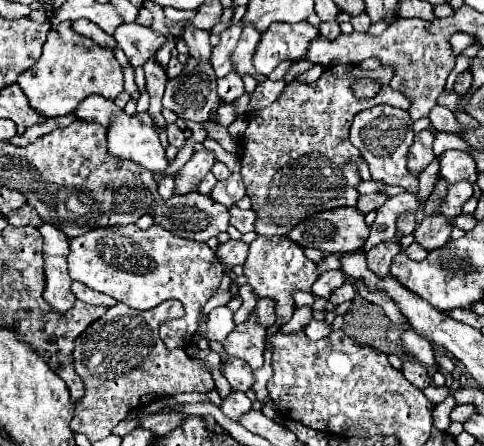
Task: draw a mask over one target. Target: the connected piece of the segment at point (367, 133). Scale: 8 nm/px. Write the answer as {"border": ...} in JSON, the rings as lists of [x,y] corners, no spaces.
{"border":[[[375,105],[355,115],[351,125],[351,143],[359,147],[363,159],[367,161],[373,179],[385,181],[389,185],[401,185],[409,193],[417,193],[419,181],[407,171],[407,153],[413,143],[413,121],[407,111],[391,105]]]}

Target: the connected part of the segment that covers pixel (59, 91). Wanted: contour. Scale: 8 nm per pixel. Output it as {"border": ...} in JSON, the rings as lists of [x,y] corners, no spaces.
{"border":[[[65,21],[51,27],[43,45],[43,55],[31,69],[27,69],[27,73],[23,73],[23,77],[19,77],[17,83],[35,109],[47,117],[59,117],[73,113],[79,103],[95,93],[115,99],[123,91],[123,69],[111,49],[75,33],[71,23]]]}

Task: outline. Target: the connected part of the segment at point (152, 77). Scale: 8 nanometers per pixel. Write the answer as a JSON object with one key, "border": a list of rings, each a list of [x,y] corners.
{"border":[[[151,55],[147,59],[147,63],[143,65],[145,71],[145,87],[147,93],[151,95],[151,105],[149,105],[149,113],[155,119],[157,127],[165,127],[165,119],[161,117],[161,99],[163,99],[163,91],[165,91],[165,83],[167,83],[167,75],[163,71],[163,67],[155,61],[155,55]]]}

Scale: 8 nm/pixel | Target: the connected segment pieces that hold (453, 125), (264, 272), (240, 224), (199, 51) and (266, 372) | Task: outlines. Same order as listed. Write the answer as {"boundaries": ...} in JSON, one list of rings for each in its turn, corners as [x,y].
{"boundaries":[[[[436,105],[429,114],[431,124],[438,131],[445,131],[459,135],[461,131],[465,131],[465,126],[457,122],[453,113],[444,106]]],[[[259,235],[249,245],[249,257],[243,265],[243,273],[249,279],[249,285],[259,293],[259,297],[271,297],[275,299],[277,307],[277,323],[283,325],[293,315],[293,293],[291,291],[311,291],[313,281],[319,277],[315,263],[303,255],[303,249],[293,243],[289,237],[263,237]]],[[[231,207],[231,225],[237,227],[241,233],[249,233],[255,229],[255,211],[253,209],[239,209],[239,207]]],[[[187,25],[183,29],[181,39],[187,43],[189,47],[189,55],[199,59],[199,61],[207,61],[211,57],[211,45],[209,45],[209,33],[205,29],[199,29],[195,25]]],[[[265,349],[264,366],[261,369],[253,371],[255,377],[255,383],[253,385],[253,389],[255,391],[257,400],[259,400],[262,403],[266,403],[270,400],[266,385],[273,375],[271,361],[272,361],[272,351],[271,349]]]]}

